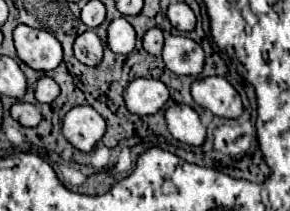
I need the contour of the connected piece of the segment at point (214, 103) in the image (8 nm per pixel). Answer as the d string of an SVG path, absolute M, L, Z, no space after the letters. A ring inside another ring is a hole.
M203 77L193 81L191 97L203 109L209 109L217 117L235 119L243 113L241 97L223 77Z

